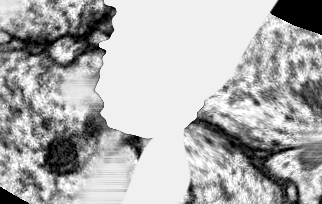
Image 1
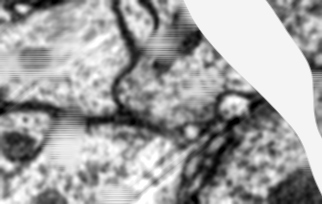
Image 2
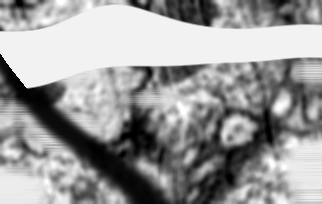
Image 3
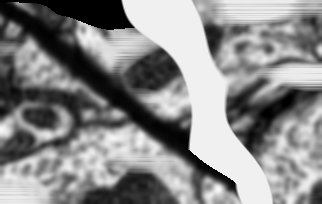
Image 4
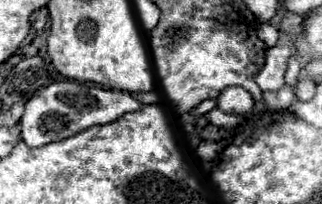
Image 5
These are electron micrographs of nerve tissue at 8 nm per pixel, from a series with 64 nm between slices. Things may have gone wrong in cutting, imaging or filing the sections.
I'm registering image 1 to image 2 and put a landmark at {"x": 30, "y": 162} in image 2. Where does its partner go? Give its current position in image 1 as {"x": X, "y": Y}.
{"x": 316, "y": 141}

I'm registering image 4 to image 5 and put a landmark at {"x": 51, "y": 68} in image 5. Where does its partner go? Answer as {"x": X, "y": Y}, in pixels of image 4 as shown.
{"x": 16, "y": 82}

